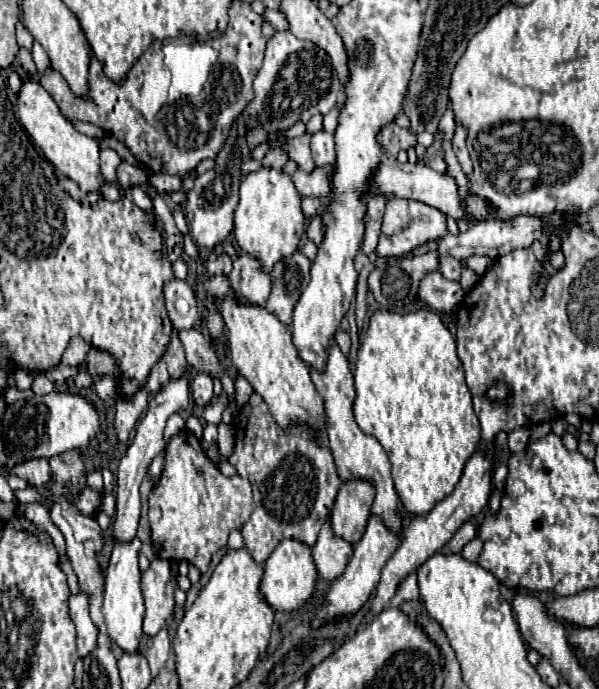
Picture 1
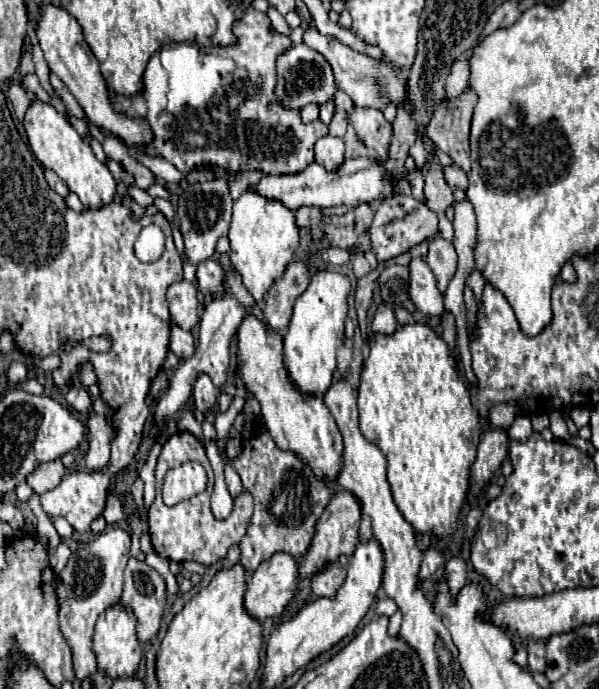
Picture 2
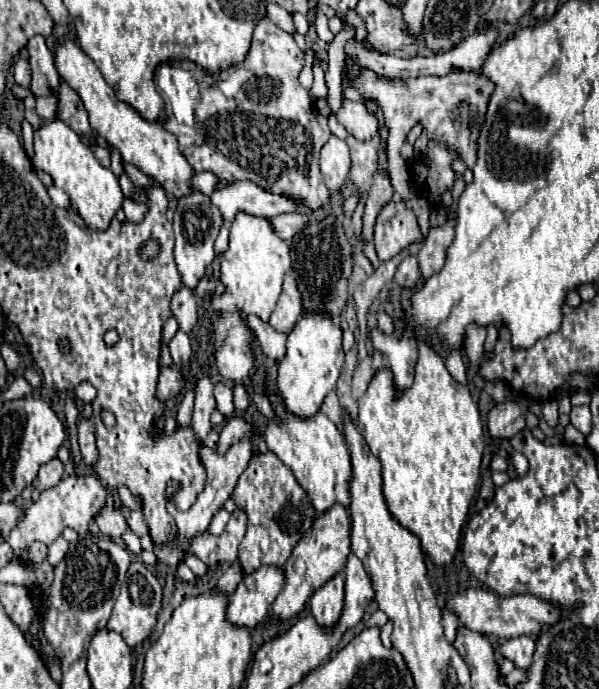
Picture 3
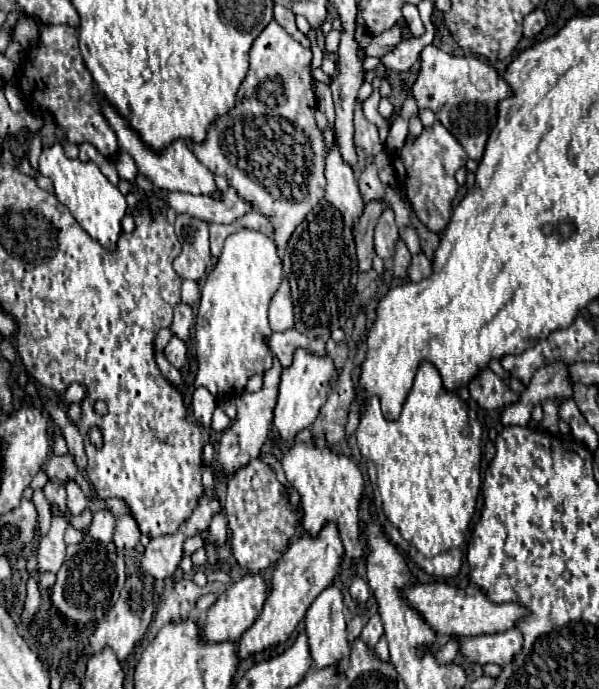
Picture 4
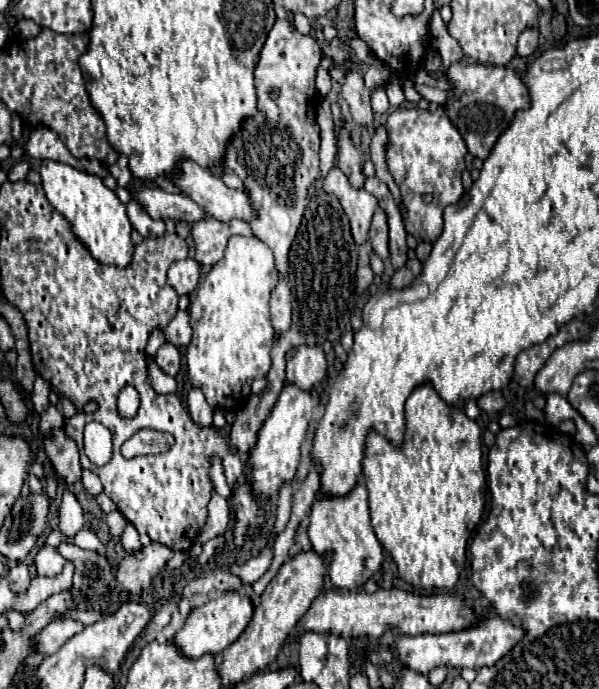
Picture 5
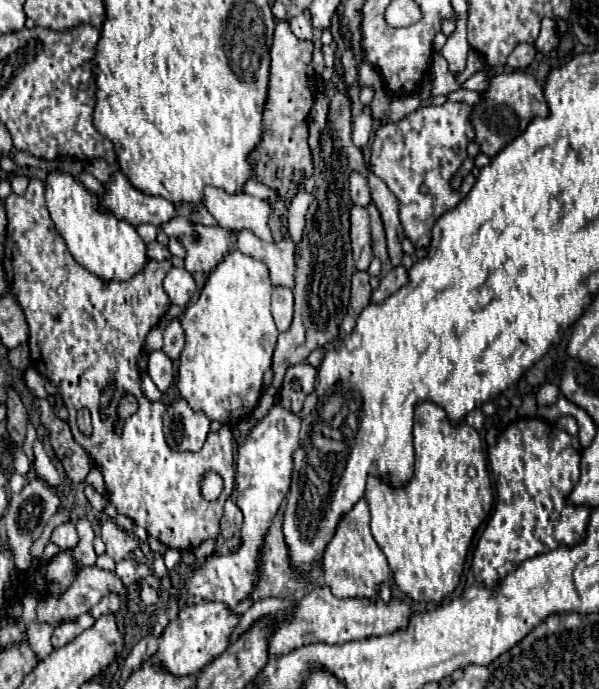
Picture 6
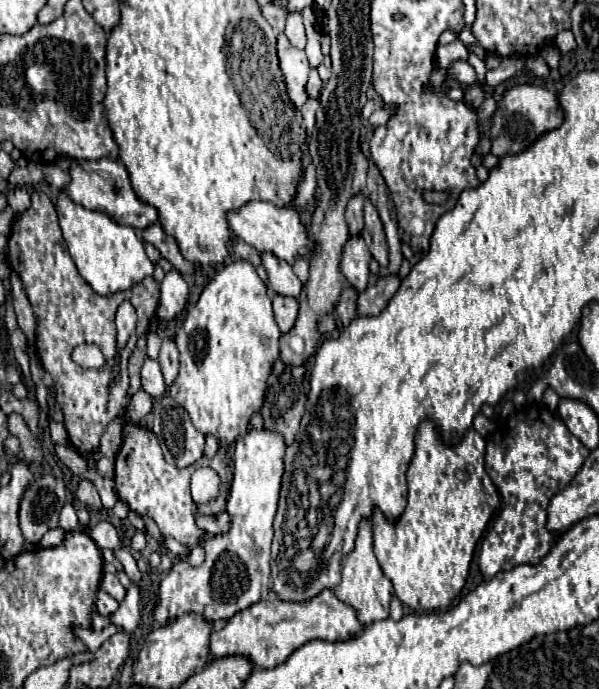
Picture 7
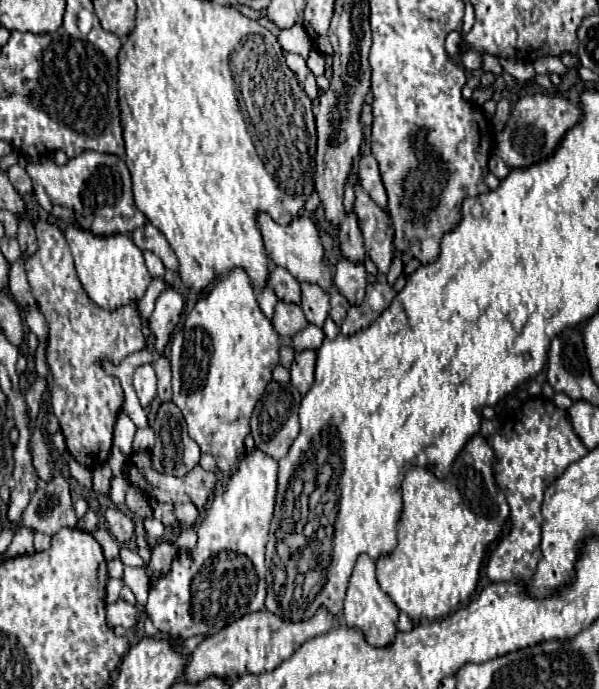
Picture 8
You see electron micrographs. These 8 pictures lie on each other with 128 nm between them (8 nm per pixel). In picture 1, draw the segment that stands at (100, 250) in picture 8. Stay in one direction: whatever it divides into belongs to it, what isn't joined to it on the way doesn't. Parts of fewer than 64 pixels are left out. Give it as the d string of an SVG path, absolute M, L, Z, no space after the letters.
M28 78L22 86L22 92L18 96L17 114L22 126L27 131L31 141L42 152L50 164L70 180L74 180L82 192L100 192L100 188L106 184L100 164L98 164L98 142L94 138L88 138L72 128L72 124L62 116L58 104L54 98L38 84L38 80Z

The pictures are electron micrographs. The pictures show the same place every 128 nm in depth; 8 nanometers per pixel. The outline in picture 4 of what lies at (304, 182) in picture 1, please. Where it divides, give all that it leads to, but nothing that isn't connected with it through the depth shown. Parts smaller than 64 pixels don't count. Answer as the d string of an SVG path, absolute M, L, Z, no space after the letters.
M232 188L224 192L228 200L208 200L208 196L192 196L184 192L168 192L166 204L174 208L176 214L190 214L192 218L204 222L218 222L218 224L232 224L232 220L244 216L252 208L240 200Z

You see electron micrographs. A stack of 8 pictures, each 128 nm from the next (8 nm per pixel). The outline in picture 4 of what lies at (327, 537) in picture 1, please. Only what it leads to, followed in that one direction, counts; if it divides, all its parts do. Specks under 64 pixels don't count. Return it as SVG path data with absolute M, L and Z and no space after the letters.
M336 586L326 588L308 608L304 618L304 630L310 646L312 664L316 668L334 666L338 672L344 672L348 668L350 660L350 646L346 640L346 618L344 618L344 604L342 604L342 592Z

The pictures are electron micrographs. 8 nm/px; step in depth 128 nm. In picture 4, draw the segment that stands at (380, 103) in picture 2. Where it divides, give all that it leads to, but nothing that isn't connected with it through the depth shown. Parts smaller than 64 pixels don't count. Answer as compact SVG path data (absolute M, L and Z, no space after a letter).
M434 44L424 46L420 54L420 74L412 86L412 96L418 108L430 108L436 114L472 160L480 160L484 154L488 136L498 120L498 102L512 94L510 84L500 78L498 70L474 56L450 56Z

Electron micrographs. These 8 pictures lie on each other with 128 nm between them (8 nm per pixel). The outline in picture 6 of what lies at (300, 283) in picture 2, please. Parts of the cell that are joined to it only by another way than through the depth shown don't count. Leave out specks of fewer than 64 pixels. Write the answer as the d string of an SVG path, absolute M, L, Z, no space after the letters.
M274 288L274 292L272 292L272 316L274 316L280 332L290 328L292 312L294 312L292 290L290 288Z

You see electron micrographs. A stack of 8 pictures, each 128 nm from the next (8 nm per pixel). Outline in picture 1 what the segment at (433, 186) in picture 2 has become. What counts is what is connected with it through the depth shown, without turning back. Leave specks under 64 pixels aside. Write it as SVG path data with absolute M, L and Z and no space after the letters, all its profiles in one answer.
M518 216L514 222L502 222L496 218L488 218L482 222L476 222L476 226L470 226L466 234L454 236L448 232L438 242L438 254L450 254L458 260L462 260L464 256L470 256L470 254L484 254L484 256L496 260L516 248L530 248L530 244L542 236L542 224L544 224L544 220L528 218L528 216Z

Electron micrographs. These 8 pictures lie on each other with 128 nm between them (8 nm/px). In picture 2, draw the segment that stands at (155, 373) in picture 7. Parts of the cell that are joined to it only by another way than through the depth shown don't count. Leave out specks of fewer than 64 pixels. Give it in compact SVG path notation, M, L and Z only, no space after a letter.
M174 326L170 332L170 350L180 358L186 360L194 354L194 338L192 332L182 330L180 326Z

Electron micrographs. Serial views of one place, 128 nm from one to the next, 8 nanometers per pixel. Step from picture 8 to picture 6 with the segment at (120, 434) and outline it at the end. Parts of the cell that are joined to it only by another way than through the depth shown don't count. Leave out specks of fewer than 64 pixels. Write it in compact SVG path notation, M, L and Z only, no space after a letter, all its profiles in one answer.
M142 378L140 388L142 388L142 392L144 392L144 396L146 396L148 400L158 400L158 398L162 396L162 394L160 394L160 390L152 384L152 380L150 380L150 378Z

